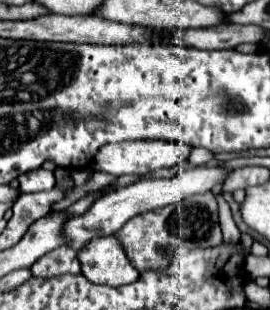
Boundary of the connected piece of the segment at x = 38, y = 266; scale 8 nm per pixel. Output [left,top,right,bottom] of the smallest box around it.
[31,246,81,278]

